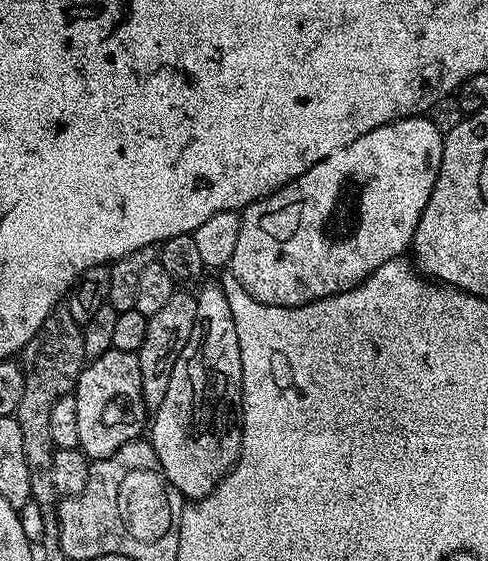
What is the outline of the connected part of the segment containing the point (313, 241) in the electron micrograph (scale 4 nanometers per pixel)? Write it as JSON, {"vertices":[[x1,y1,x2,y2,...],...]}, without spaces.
{"vertices":[[427,115,406,117,400,121,382,125,369,131,369,135,361,135,361,139,349,143,349,147,341,147,341,151,333,151,329,159,321,159,321,163,309,167,305,175,293,179,276,193,271,193,267,197,262,197,260,201,248,205,242,210,239,219,241,231,237,235,237,248,233,251,233,259,229,266,230,276,235,277,237,283,241,283,241,287,245,287,249,295,253,295,253,299,281,307,308,305,357,287,370,273,377,271,381,263,389,263,394,257,403,257,410,250,411,240,417,231,417,223,425,211,425,203,429,203,429,195,433,195,433,187,437,183,437,175,443,158,443,138,444,134,439,132,438,127]]}

